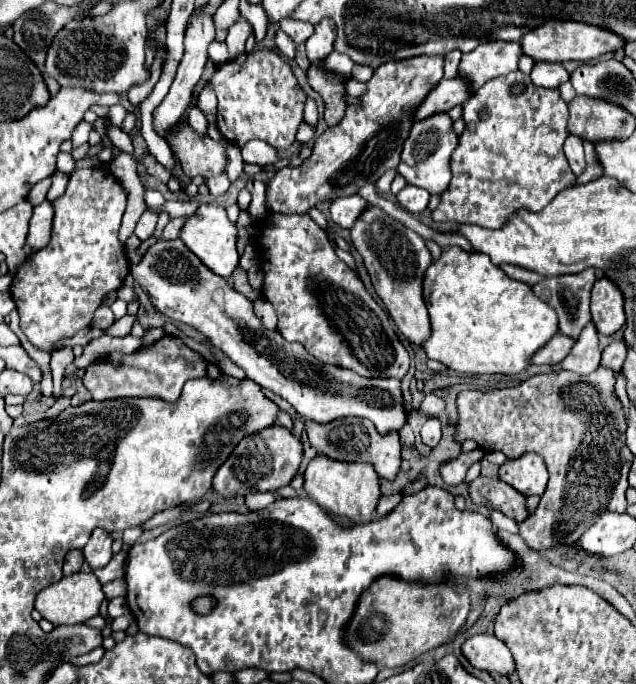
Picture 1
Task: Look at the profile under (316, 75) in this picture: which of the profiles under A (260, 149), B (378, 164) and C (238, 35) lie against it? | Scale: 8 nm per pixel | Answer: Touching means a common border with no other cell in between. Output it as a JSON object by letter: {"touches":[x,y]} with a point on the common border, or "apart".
{"A":"apart","B":{"touches":[341,120]},"C":"apart"}

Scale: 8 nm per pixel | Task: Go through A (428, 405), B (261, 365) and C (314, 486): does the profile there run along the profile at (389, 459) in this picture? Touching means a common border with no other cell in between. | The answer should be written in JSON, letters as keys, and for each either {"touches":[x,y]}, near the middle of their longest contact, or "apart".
{"A":"apart","B":{"touches":[355,416]},"C":{"touches":[352,462]}}

